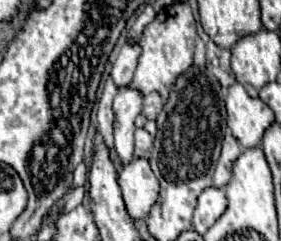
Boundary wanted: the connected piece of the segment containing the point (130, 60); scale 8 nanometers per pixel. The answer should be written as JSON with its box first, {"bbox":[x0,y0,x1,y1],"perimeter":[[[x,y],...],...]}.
{"bbox":[111,40,141,86],"perimeter":[[[139,40],[137,42],[127,42],[121,48],[121,52],[119,52],[119,56],[117,56],[115,64],[113,64],[113,70],[111,70],[111,78],[113,78],[113,82],[117,86],[131,82],[131,78],[135,74],[135,68],[137,68],[139,56],[141,56]]]}

